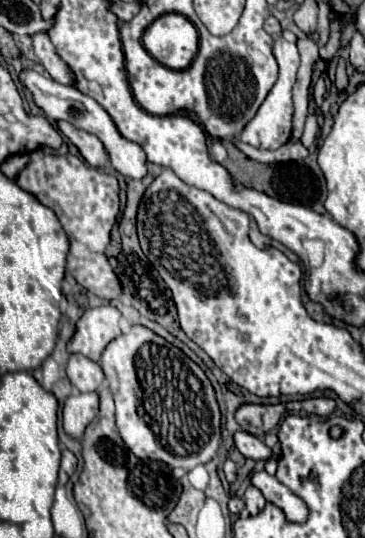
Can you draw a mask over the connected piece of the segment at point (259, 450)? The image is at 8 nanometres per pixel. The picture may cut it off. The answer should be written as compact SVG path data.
M238 431L238 433L234 435L234 441L236 441L238 451L240 451L244 457L248 457L248 459L254 459L254 461L264 459L264 461L266 461L266 459L272 457L270 447L268 447L264 441L260 441L258 437L254 437L254 435L246 433L246 431Z

